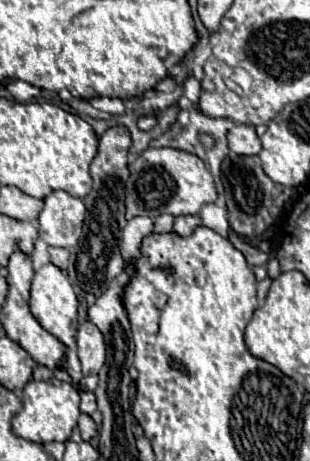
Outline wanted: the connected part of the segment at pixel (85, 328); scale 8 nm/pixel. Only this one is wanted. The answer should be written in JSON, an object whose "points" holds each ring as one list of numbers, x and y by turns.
{"points":[[82,322,76,334,78,342,78,358,82,362,82,374,96,374,106,360,106,346,104,346,104,336,92,322]]}

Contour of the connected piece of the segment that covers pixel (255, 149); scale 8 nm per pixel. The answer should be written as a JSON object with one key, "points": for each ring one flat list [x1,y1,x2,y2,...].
{"points":[[236,124,228,132,228,148,240,156,256,156,262,150,254,128,246,124]]}

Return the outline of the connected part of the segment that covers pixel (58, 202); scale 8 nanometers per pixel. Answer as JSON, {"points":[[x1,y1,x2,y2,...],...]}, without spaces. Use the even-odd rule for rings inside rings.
{"points":[[54,190,48,198,44,198,42,218,38,218,42,224,40,238,50,246,76,246,82,234,84,214,86,208,80,198,74,198,64,190]]}

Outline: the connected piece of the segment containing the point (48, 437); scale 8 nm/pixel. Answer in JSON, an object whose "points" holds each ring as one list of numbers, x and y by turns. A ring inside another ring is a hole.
{"points":[[50,378,42,382,30,380,22,392,22,404,24,404,22,412,18,412,12,420,12,432,16,436,38,444,70,440,80,416,80,410,78,410,80,394,68,382,60,382,58,378]]}

